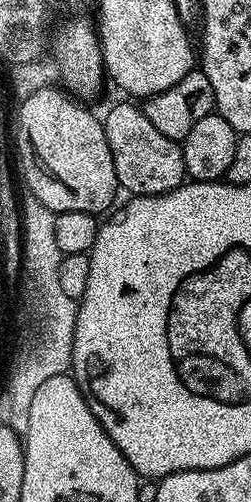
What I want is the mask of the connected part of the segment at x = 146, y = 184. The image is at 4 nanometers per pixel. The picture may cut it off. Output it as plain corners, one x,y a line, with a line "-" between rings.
122,100
104,114
108,148
112,148
112,164
116,164
116,180
127,195
163,194
183,185
187,177
184,156
179,143
163,136
144,116
141,105

